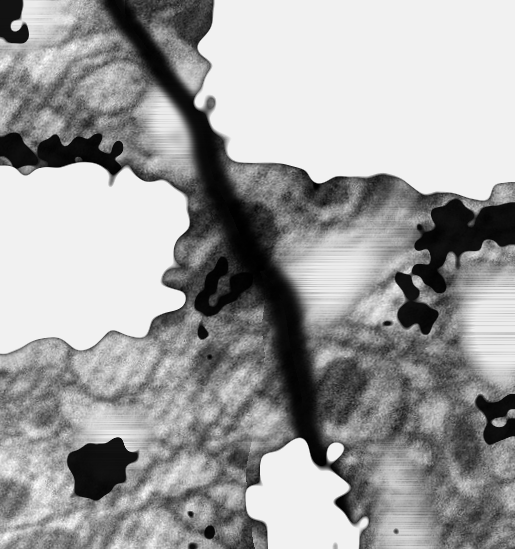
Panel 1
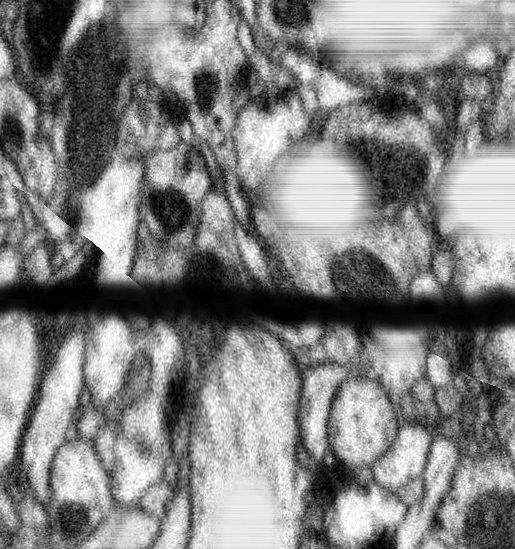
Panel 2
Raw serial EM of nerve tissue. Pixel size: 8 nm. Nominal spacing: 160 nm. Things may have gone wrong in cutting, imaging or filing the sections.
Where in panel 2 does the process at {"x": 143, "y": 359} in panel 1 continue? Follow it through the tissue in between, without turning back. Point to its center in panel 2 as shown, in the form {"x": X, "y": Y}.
{"x": 362, "y": 423}

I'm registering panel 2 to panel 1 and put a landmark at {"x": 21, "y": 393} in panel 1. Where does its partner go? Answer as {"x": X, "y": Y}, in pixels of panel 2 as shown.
{"x": 393, "y": 507}

